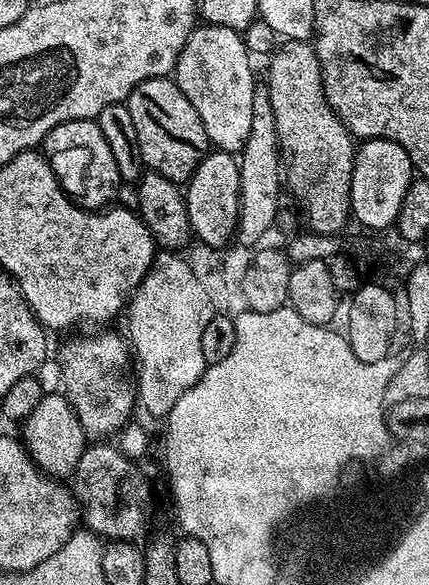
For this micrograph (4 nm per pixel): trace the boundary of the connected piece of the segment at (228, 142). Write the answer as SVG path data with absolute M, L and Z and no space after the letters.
M220 27L193 29L186 47L182 47L174 70L176 86L194 103L202 127L206 127L209 142L217 150L239 154L244 148L246 135L250 135L250 119L254 119L254 91L258 84L252 78L252 61L248 58L247 40L224 41L225 30Z

